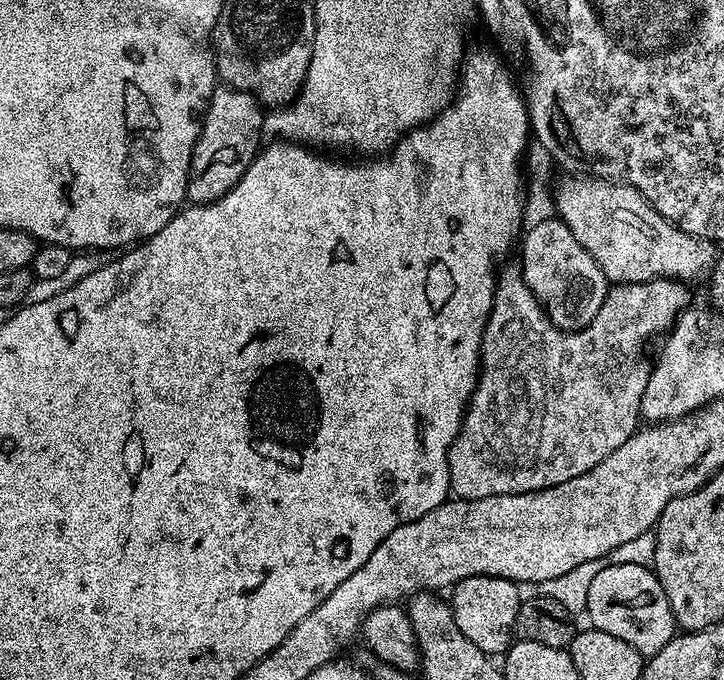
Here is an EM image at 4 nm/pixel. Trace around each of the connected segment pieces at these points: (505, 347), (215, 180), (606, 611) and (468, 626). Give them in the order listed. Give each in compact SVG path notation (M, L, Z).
M519 267L508 268L499 273L496 281L496 293L492 303L492 313L484 327L484 341L480 347L480 378L476 382L476 389L472 391L472 398L464 414L464 425L460 427L460 434L452 443L452 449L448 455L450 466L451 491L461 500L477 500L478 498L490 498L502 494L522 494L523 492L541 492L543 488L553 488L562 482L570 482L570 478L578 478L586 474L602 458L614 454L622 442L626 442L642 424L640 407L644 402L648 378L650 375L650 360L644 357L644 347L648 340L663 337L671 329L672 325L680 319L680 313L689 307L692 296L688 293L689 285L675 278L661 278L642 282L641 284L617 284L609 287L608 297L602 310L594 318L592 324L581 328L579 332L563 332L552 323L548 313L540 299L528 289L528 283L524 280L523 271Z
M217 86L213 90L190 158L187 199L192 204L213 204L221 200L239 182L242 174L246 174L250 162L262 147L264 118L261 105L250 93L227 86Z
M608 563L606 570L598 570L590 586L586 616L592 619L589 620L591 627L614 634L614 638L622 638L622 642L630 642L645 658L660 652L678 632L662 582L651 567L643 564Z
M471 576L460 580L451 589L450 607L454 614L454 622L458 622L458 630L478 650L482 650L489 658L499 657L507 653L514 643L516 619L522 603L521 585L515 580L507 580L501 576Z

